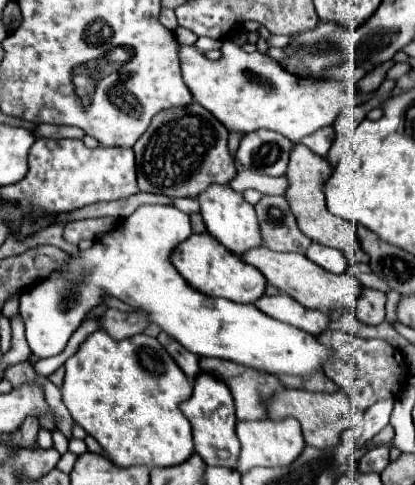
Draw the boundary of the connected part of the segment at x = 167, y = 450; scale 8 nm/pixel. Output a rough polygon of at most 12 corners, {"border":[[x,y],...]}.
{"border":[[103,329],[63,403],[115,465],[195,451],[191,379],[157,339]]}

